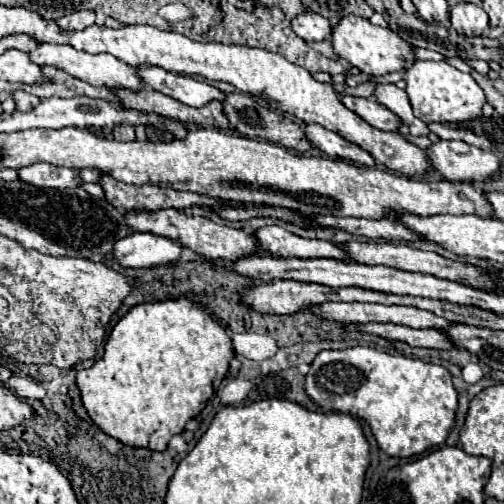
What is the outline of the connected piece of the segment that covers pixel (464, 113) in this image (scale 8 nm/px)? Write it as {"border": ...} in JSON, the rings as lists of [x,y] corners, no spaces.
{"border":[[[416,60],[412,68],[406,70],[404,80],[408,84],[406,92],[410,98],[412,110],[426,124],[430,122],[468,122],[468,120],[482,116],[482,106],[486,104],[484,90],[478,86],[478,82],[470,74],[460,72],[448,62]]]}

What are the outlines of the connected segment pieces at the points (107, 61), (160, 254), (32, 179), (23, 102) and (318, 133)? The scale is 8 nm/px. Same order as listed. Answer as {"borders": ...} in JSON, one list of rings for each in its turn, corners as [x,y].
{"borders":[[[[40,44],[32,54],[30,54],[30,60],[38,66],[56,66],[64,72],[68,72],[70,76],[74,78],[80,78],[92,86],[104,86],[104,88],[110,88],[110,90],[122,90],[122,88],[128,88],[132,92],[138,92],[142,90],[142,80],[140,76],[136,74],[136,68],[130,66],[130,64],[124,64],[122,60],[116,60],[112,54],[88,54],[88,52],[80,52],[68,44]]],[[[134,232],[124,240],[116,240],[112,246],[114,260],[124,268],[152,268],[170,264],[180,258],[182,246],[164,236],[150,232]]],[[[32,164],[26,168],[20,168],[20,180],[38,186],[38,188],[74,188],[82,186],[82,180],[78,176],[76,168],[64,168],[64,166],[52,166],[52,164]]],[[[16,90],[12,96],[14,96],[16,108],[18,108],[20,112],[28,112],[28,110],[36,108],[36,104],[40,104],[40,100],[38,100],[36,96],[32,96],[32,94],[24,92],[24,90]]],[[[308,124],[306,126],[306,138],[320,148],[322,152],[326,152],[330,158],[342,158],[342,160],[350,160],[354,164],[362,164],[362,166],[374,166],[374,158],[362,150],[360,146],[344,140],[342,136],[338,136],[332,130],[326,130],[320,124]]]]}

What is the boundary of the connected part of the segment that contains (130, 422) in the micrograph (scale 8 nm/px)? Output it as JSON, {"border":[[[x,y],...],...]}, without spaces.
{"border":[[[186,298],[136,304],[114,326],[104,356],[90,368],[78,370],[76,384],[82,404],[92,422],[108,436],[132,448],[150,448],[162,452],[174,434],[180,434],[188,420],[196,418],[200,410],[214,396],[222,378],[228,374],[228,364],[234,358],[230,334],[222,324],[214,322],[206,308],[192,304]]]}

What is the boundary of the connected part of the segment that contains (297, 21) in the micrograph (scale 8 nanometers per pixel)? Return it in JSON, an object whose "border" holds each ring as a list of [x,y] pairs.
{"border":[[[306,12],[306,14],[298,14],[292,20],[292,30],[306,42],[320,42],[330,38],[332,22],[320,14]]]}

